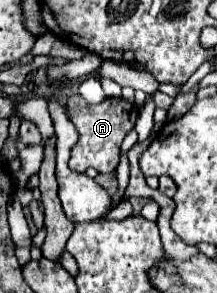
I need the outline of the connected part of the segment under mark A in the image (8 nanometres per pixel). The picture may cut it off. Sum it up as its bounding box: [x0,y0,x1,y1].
[67,95,139,173]

